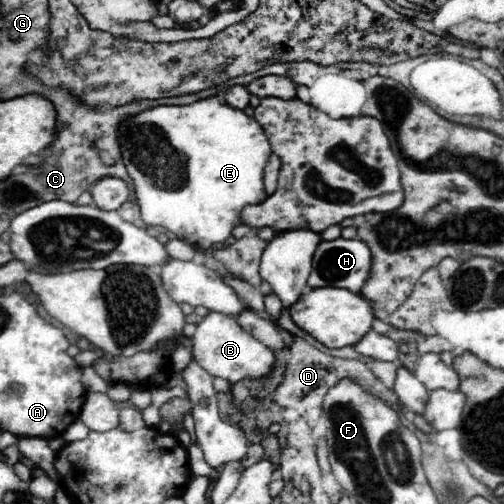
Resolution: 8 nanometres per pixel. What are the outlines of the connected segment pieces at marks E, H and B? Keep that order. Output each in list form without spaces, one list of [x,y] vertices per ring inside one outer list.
[[[205,98],[187,106],[157,106],[125,120],[119,128],[123,162],[135,182],[137,204],[147,226],[161,226],[179,240],[209,250],[217,242],[227,242],[231,230],[241,224],[241,210],[265,200],[263,168],[271,156],[269,140],[255,118],[231,108],[219,98]]]
[[[337,238],[331,242],[323,240],[323,242],[319,242],[319,246],[313,254],[313,272],[307,280],[307,284],[311,288],[337,286],[337,288],[347,288],[351,292],[359,292],[363,282],[369,276],[369,268],[371,268],[371,252],[363,240],[359,240],[359,238],[355,238],[355,240]]]
[[[209,312],[197,324],[191,350],[193,350],[193,358],[211,376],[225,378],[231,384],[235,384],[239,380],[249,380],[249,378],[261,378],[261,376],[269,374],[275,364],[275,356],[265,344],[261,344],[257,338],[253,338],[249,332],[245,332],[231,316],[225,316],[219,312]]]

